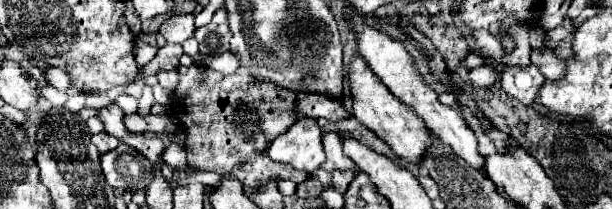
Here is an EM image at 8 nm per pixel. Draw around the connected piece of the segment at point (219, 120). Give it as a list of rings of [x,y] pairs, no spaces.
[[[201,64],[179,68],[179,86],[173,94],[171,112],[179,116],[187,138],[191,138],[191,144],[187,142],[185,148],[189,166],[233,176],[249,190],[257,190],[271,179],[290,180],[295,184],[307,180],[311,174],[275,162],[265,152],[297,120],[297,114],[293,114],[293,98],[295,94],[291,90],[271,82],[259,82],[245,70],[223,76]]]

